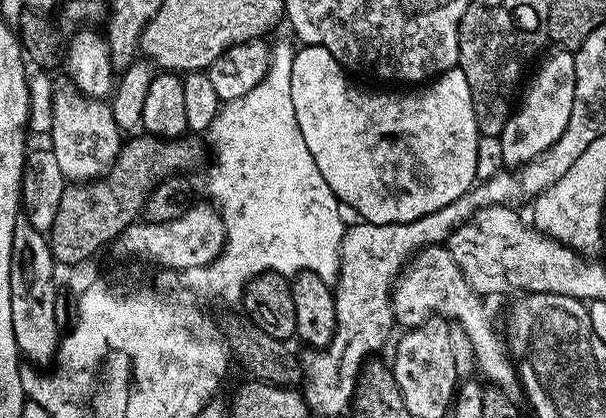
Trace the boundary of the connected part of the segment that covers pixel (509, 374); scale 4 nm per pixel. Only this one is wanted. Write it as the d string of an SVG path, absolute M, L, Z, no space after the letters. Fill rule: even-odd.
M429 244L422 250L417 250L414 257L405 265L402 276L396 279L392 287L392 313L401 327L415 328L425 325L427 314L441 314L449 323L464 330L473 345L475 369L485 383L497 386L503 394L516 396L522 387L518 377L517 367L513 359L506 353L505 343L496 335L492 327L492 318L484 307L485 299L475 294L466 284L458 264L454 264L454 256L440 244Z

